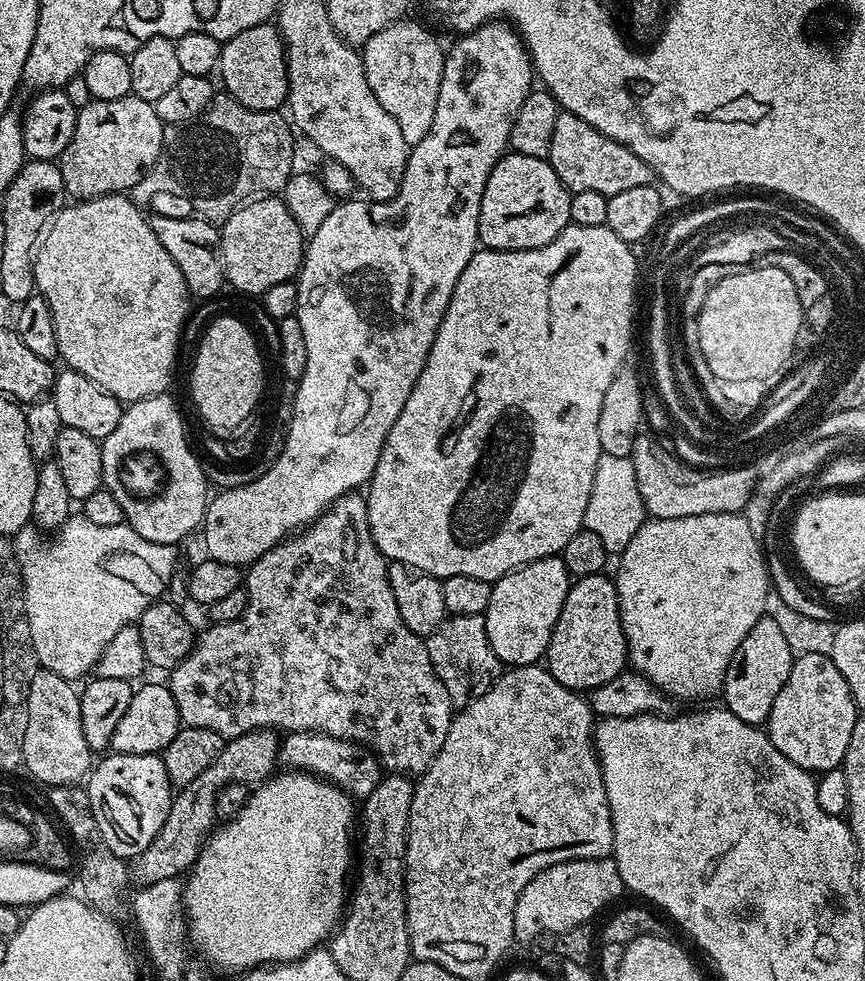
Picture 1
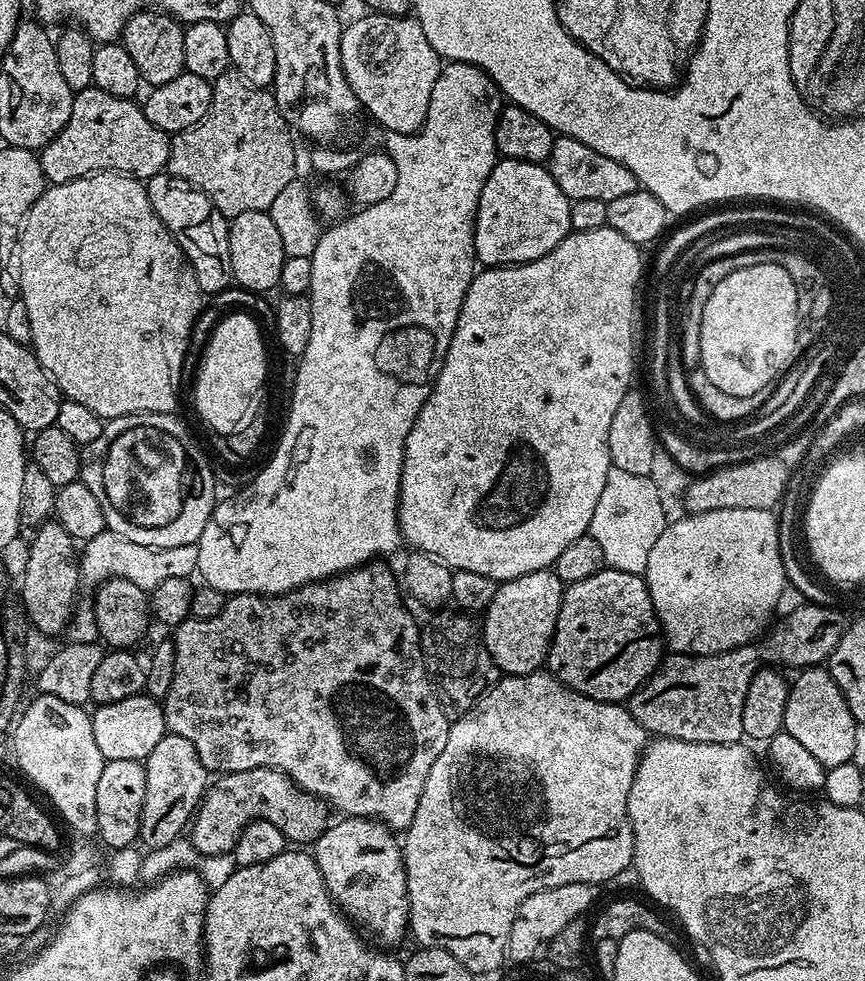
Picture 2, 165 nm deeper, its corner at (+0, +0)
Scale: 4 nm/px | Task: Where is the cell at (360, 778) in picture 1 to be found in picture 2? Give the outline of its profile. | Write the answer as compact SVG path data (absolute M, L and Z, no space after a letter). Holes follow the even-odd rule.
M276 768L229 772L209 783L204 799L200 801L200 807L192 818L190 839L201 857L223 856L233 851L239 842L240 832L249 821L265 820L273 823L288 842L296 846L308 846L327 830L330 823L328 812L329 805L319 796L297 786L286 772Z

